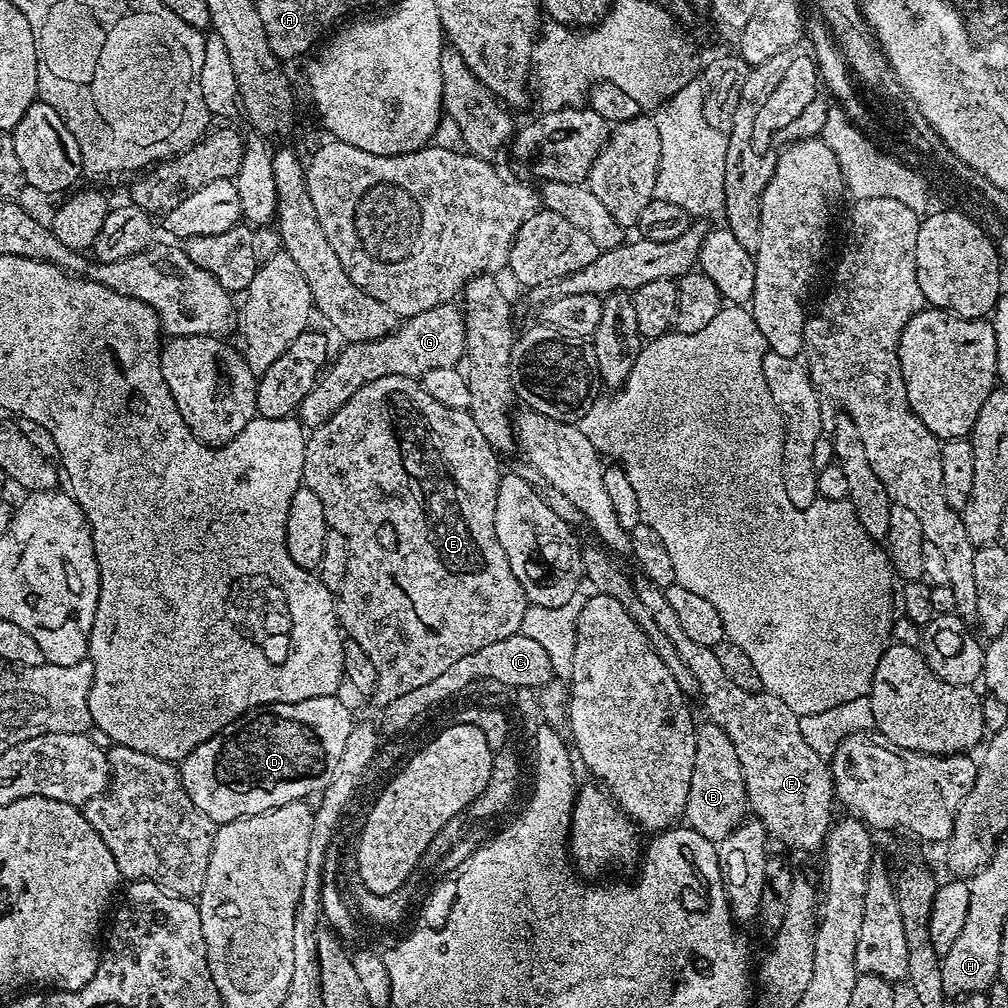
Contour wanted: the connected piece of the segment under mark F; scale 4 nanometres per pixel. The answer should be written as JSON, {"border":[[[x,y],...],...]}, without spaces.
{"border":[[[643,574],[637,575],[634,583],[638,598],[642,598],[650,614],[654,614],[654,622],[658,622],[662,634],[674,642],[695,687],[700,687],[700,696],[708,711],[707,719],[722,729],[730,742],[734,742],[734,754],[738,754],[738,762],[742,762],[744,794],[755,817],[762,822],[773,841],[785,840],[796,852],[819,853],[834,821],[832,769],[829,761],[816,754],[802,738],[799,717],[774,694],[763,690],[742,690],[742,686],[722,670],[715,648],[693,642],[682,631],[680,619],[670,602],[666,602],[663,588]]]}

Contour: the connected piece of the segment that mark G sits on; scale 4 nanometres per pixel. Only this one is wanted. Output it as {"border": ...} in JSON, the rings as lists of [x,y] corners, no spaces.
{"border":[[[459,303],[439,304],[422,314],[401,319],[396,329],[370,342],[352,342],[343,345],[340,354],[327,365],[316,385],[302,398],[298,419],[305,429],[322,426],[353,394],[358,394],[366,382],[387,376],[415,376],[422,378],[426,370],[437,366],[457,367],[465,359],[464,309]]]}

